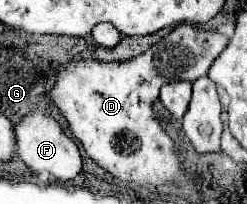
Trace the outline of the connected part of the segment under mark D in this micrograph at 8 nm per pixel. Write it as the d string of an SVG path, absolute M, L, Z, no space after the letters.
M181 24L147 52L131 60L99 62L83 58L61 64L49 96L59 114L67 120L71 134L83 144L87 156L113 178L151 186L189 186L189 176L177 160L175 142L155 118L153 102L159 98L163 84L177 80L193 82L205 76L227 42L229 38L219 32L205 32Z

